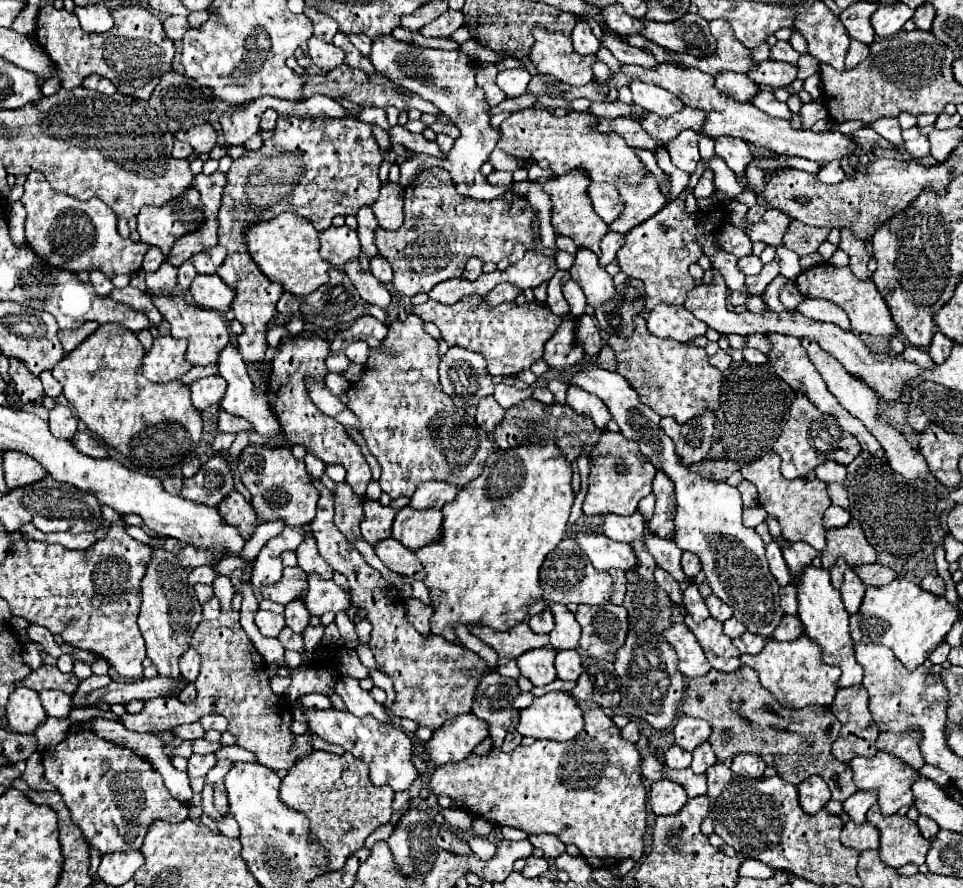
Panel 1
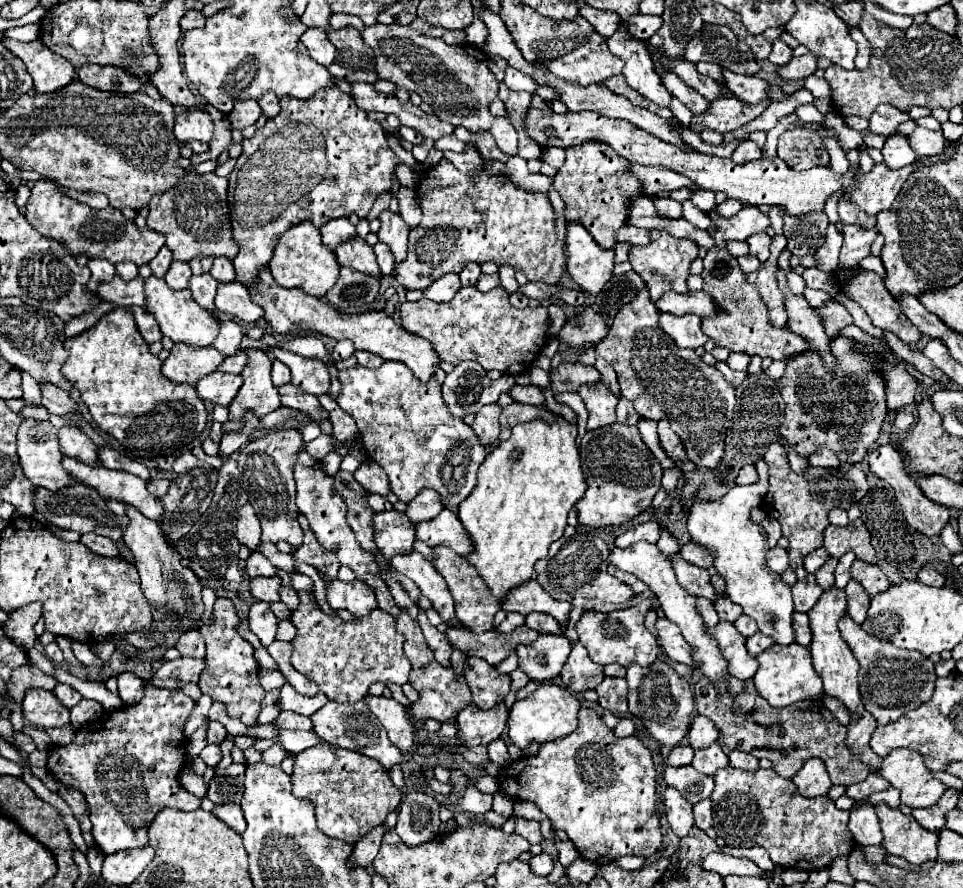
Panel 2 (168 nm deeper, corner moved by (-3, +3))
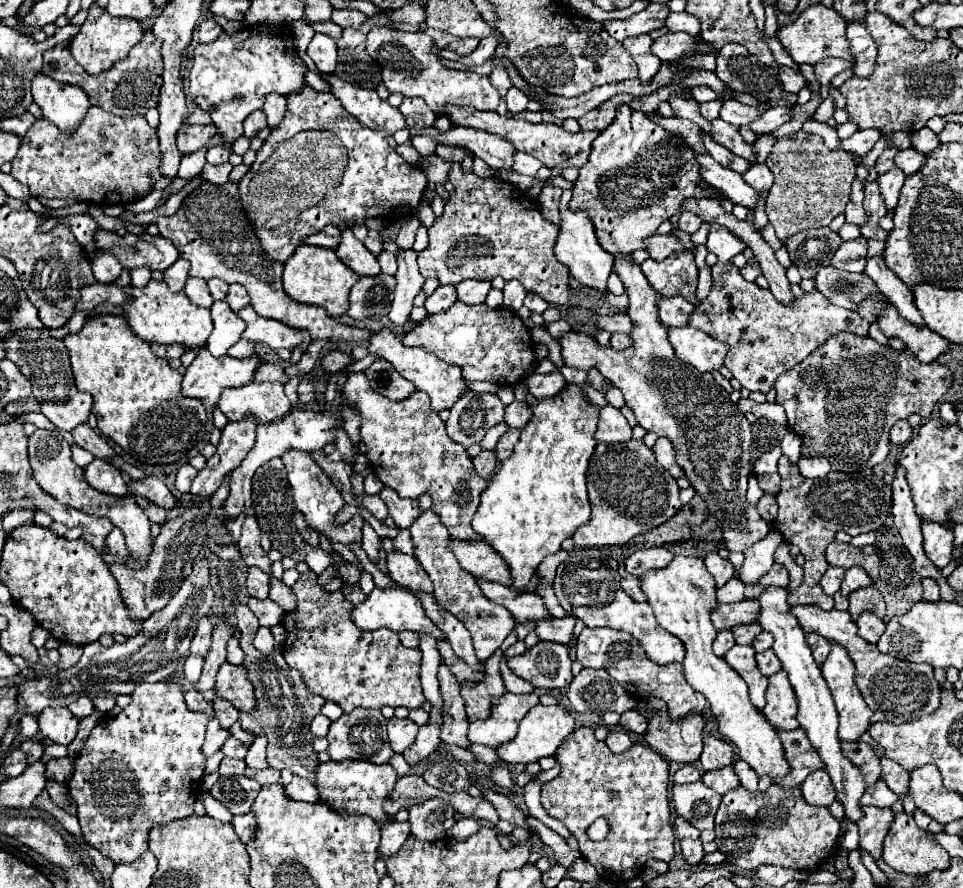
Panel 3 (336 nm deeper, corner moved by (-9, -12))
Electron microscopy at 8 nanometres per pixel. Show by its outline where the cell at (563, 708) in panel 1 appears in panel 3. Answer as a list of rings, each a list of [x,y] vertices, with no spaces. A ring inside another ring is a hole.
[[[535,705],[525,719],[519,723],[519,731],[517,737],[501,747],[497,747],[497,755],[505,761],[505,763],[535,763],[541,757],[551,757],[555,755],[555,749],[573,733],[575,729],[575,717],[563,707],[563,705]]]

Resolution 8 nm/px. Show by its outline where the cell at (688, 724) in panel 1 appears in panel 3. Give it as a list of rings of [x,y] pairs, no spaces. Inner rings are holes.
[[[705,737],[703,739],[703,753],[701,753],[699,761],[701,761],[701,765],[703,765],[705,771],[727,767],[733,761],[731,745],[725,739]]]

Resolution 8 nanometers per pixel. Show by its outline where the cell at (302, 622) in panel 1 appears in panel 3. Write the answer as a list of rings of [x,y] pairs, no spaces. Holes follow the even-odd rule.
[[[271,577],[269,597],[271,597],[285,613],[295,611],[295,607],[297,607],[297,599],[295,599],[293,591],[291,591],[283,581],[277,581],[277,579],[273,579],[273,577]]]

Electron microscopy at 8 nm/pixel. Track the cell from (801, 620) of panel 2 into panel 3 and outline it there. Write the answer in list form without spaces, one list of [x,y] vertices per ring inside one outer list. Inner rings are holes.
[[[809,633],[809,635],[807,635],[807,643],[809,643],[811,651],[813,651],[813,657],[815,657],[817,665],[821,665],[821,663],[827,659],[827,655],[829,655],[831,643],[829,643],[825,637],[815,635],[815,633]]]

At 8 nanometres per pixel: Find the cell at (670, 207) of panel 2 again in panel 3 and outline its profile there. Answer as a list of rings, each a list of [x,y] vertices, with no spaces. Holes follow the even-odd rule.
[[[681,211],[681,217],[679,217],[679,229],[681,231],[687,231],[687,233],[695,233],[701,225],[701,219],[689,211]]]

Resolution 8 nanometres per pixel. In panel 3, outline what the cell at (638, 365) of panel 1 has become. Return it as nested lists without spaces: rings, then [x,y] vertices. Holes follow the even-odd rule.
[[[617,255],[613,271],[621,277],[629,297],[627,315],[633,319],[633,329],[629,331],[633,341],[631,347],[615,351],[611,347],[601,347],[591,335],[569,331],[559,339],[563,361],[567,367],[583,371],[597,367],[617,389],[621,389],[637,423],[645,431],[667,437],[673,443],[677,465],[685,471],[685,477],[695,491],[709,503],[711,515],[721,523],[727,549],[745,551],[761,541],[771,529],[757,509],[745,503],[751,475],[751,425],[711,373],[701,373],[675,355],[667,341],[667,329],[657,317],[659,295],[649,287],[641,267],[631,263],[631,255]]]

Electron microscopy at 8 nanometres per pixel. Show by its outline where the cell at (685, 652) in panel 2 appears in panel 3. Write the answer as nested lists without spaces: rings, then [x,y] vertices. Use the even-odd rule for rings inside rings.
[[[575,547],[569,557],[557,567],[557,577],[553,583],[555,595],[561,603],[561,607],[579,619],[585,621],[587,627],[611,627],[619,631],[631,633],[635,639],[641,641],[643,649],[647,655],[659,663],[659,665],[669,665],[669,663],[683,663],[685,659],[685,647],[683,643],[675,637],[669,635],[653,615],[653,609],[649,603],[637,603],[619,585],[619,573],[617,573],[617,561],[603,549],[599,547]]]

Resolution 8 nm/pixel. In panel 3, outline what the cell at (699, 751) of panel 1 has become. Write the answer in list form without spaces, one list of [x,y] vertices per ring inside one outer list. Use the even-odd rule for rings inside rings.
[[[727,765],[723,769],[715,769],[715,771],[705,771],[703,777],[701,777],[701,781],[707,787],[715,789],[717,793],[721,793],[721,795],[725,795],[727,791],[739,787],[739,779],[737,779],[737,775],[735,775],[735,771],[733,771],[731,765]]]

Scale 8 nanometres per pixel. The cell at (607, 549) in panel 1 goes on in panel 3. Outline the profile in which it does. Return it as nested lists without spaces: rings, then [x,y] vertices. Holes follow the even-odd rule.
[[[677,555],[667,567],[645,571],[645,575],[639,577],[639,583],[655,611],[657,623],[683,641],[687,649],[683,661],[685,679],[695,691],[701,691],[707,697],[721,735],[737,745],[741,759],[747,761],[757,771],[757,775],[785,775],[789,765],[785,763],[783,747],[775,729],[765,721],[761,711],[751,705],[747,685],[741,675],[725,659],[713,653],[717,629],[713,627],[709,613],[715,607],[715,583],[709,571],[703,567],[703,559]]]

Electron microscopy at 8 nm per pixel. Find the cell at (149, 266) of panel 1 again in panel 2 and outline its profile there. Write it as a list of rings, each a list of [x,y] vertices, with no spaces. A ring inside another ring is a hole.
[[[163,246],[163,248],[159,250],[159,254],[157,254],[157,256],[155,256],[155,258],[149,262],[149,266],[151,266],[151,270],[153,270],[153,276],[163,278],[163,276],[165,276],[165,272],[169,270],[171,262],[173,262],[171,250],[169,250],[167,246]]]

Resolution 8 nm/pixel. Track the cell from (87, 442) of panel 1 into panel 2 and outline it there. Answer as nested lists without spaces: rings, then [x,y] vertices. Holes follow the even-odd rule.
[[[101,448],[99,450],[99,458],[103,460],[103,466],[105,468],[111,468],[111,470],[123,470],[123,472],[131,472],[143,480],[151,480],[151,472],[147,466],[143,466],[141,462],[137,460],[131,460],[127,456],[121,456],[117,450],[113,448]]]

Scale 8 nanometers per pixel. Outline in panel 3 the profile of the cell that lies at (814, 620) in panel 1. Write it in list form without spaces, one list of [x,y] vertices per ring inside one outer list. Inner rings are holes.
[[[831,643],[831,653],[827,657],[827,661],[821,665],[821,673],[823,679],[829,685],[829,691],[833,695],[837,713],[839,713],[839,737],[843,741],[857,741],[869,727],[869,719],[871,719],[871,709],[867,707],[867,703],[861,699],[861,693],[857,691],[857,683],[855,683],[855,665],[849,659],[849,653],[845,651],[843,645],[839,643]]]

